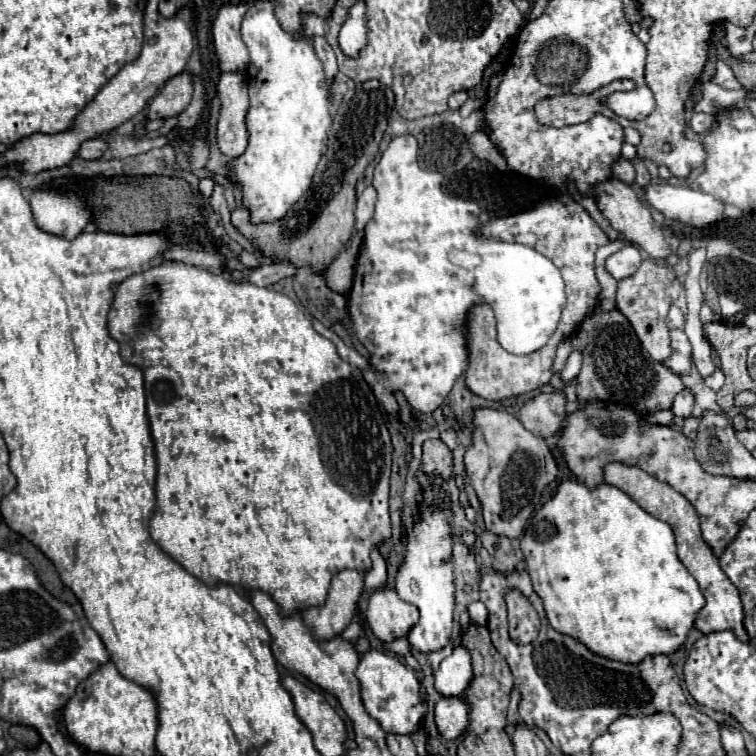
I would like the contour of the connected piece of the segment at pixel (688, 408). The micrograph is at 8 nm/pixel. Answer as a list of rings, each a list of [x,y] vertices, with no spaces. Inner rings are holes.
[[[686,389],[684,393],[680,393],[676,399],[674,399],[674,405],[672,405],[672,413],[674,417],[690,417],[692,415],[692,407],[694,407],[694,397],[692,393]]]

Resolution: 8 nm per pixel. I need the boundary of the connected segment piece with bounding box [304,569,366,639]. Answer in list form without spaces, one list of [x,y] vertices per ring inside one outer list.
[[[342,569],[332,577],[328,599],[320,607],[308,607],[304,621],[312,629],[316,639],[330,639],[340,635],[352,621],[358,599],[364,591],[364,571]]]

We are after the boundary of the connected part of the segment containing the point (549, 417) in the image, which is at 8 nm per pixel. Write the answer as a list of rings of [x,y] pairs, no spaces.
[[[542,393],[526,401],[518,413],[522,425],[540,437],[550,437],[562,429],[566,419],[566,397],[560,393]]]

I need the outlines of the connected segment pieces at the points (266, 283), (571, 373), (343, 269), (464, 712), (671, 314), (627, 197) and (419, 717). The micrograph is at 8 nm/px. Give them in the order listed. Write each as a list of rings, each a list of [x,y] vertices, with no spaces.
[[[274,261],[270,265],[260,265],[258,269],[254,269],[254,273],[248,277],[248,281],[254,285],[260,285],[260,287],[270,287],[284,277],[294,277],[296,271],[298,271],[298,267],[292,265],[290,261]]]
[[[572,351],[572,355],[566,361],[566,367],[560,373],[562,375],[562,381],[564,383],[570,383],[572,379],[576,379],[578,373],[580,373],[580,367],[582,367],[582,355],[580,355],[580,351]]]
[[[356,233],[350,247],[346,251],[342,251],[334,263],[326,269],[326,283],[332,291],[336,293],[344,293],[352,287],[352,275],[354,275],[354,263],[358,257],[358,249],[362,243],[362,233]]]
[[[440,697],[436,703],[436,725],[442,737],[456,739],[466,733],[470,719],[468,719],[468,705],[458,697]]]
[[[672,305],[672,307],[670,307],[670,311],[668,311],[668,317],[666,317],[668,327],[670,327],[670,329],[682,329],[682,327],[684,327],[684,321],[686,321],[684,311],[682,311],[680,307]]]
[[[606,179],[602,183],[596,183],[594,185],[594,199],[596,199],[596,205],[602,211],[602,215],[610,221],[612,229],[616,229],[624,241],[628,241],[632,245],[640,245],[652,259],[662,259],[670,253],[670,249],[664,241],[662,229],[652,221],[648,207],[642,205],[638,195],[626,183],[616,181],[616,179]]]
[[[368,651],[362,655],[356,677],[360,681],[362,703],[366,713],[380,723],[386,733],[396,735],[414,735],[420,729],[420,723],[428,715],[428,705],[420,693],[420,681],[412,669],[408,669],[392,653]]]

